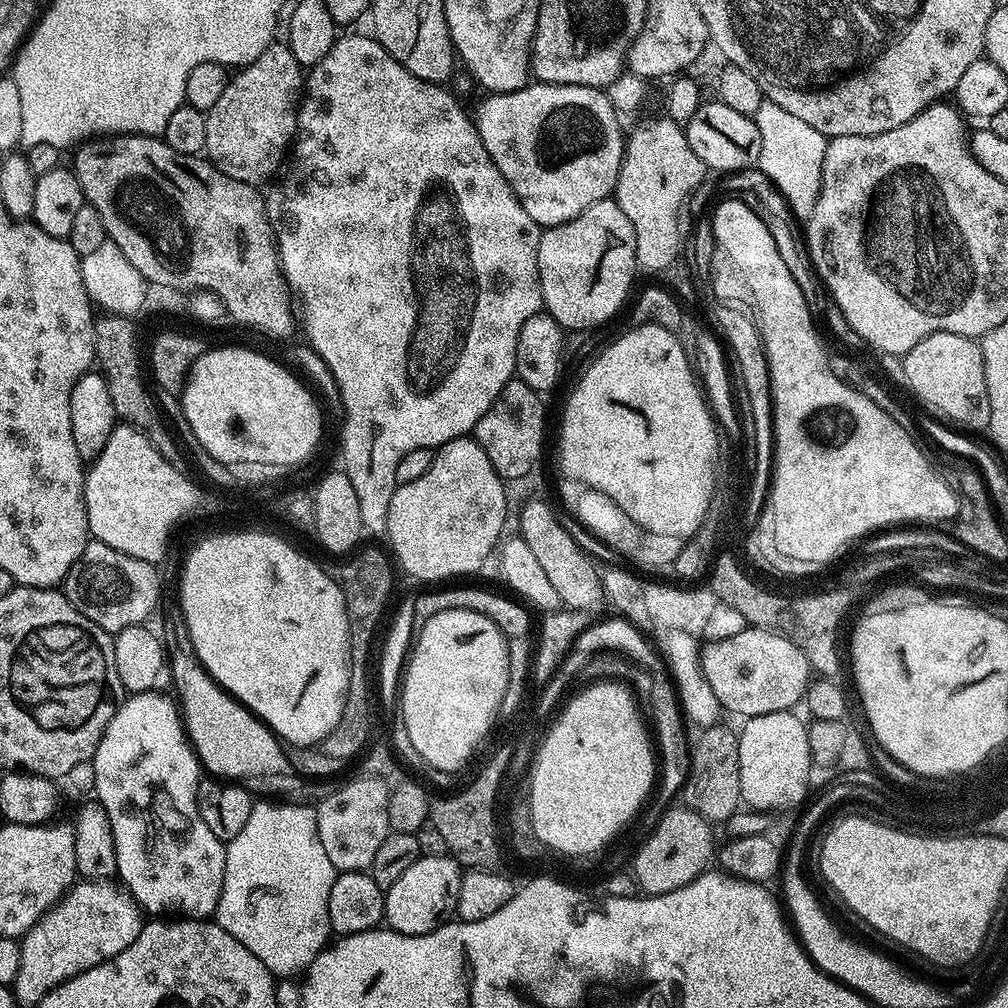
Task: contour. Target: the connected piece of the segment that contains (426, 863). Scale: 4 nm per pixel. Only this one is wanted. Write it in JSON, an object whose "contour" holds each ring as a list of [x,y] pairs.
{"contour":[[[451,855],[421,856],[384,893],[384,920],[387,927],[404,936],[421,936],[440,927],[456,911],[461,875],[461,865]]]}

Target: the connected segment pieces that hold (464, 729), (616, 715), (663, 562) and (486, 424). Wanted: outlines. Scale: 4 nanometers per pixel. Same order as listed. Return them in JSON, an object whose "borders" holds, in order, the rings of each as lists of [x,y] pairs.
{"borders":[[[[442,610],[442,614],[434,614],[434,618],[426,621],[415,633],[402,676],[398,708],[400,712],[404,711],[403,735],[428,768],[437,768],[440,772],[458,771],[471,758],[480,739],[491,730],[496,711],[501,711],[510,687],[508,644],[498,626],[474,610]]],[[[618,682],[598,683],[602,684],[590,685],[563,705],[564,720],[556,724],[552,740],[544,744],[544,756],[540,756],[536,767],[536,829],[548,840],[548,850],[554,844],[552,852],[556,854],[561,848],[568,848],[564,854],[568,858],[575,852],[584,852],[584,848],[600,848],[600,840],[605,840],[608,832],[619,833],[623,824],[643,806],[658,776],[654,744],[649,729],[648,732],[644,729],[635,698],[622,685],[614,684]]],[[[566,478],[562,482],[560,494],[566,503],[574,506],[572,512],[576,520],[589,531],[593,539],[600,539],[604,545],[626,559],[642,566],[652,566],[654,568],[667,566],[668,568],[673,565],[682,552],[684,547],[683,537],[645,532],[608,495],[586,487],[574,479]]],[[[519,378],[508,381],[508,385],[498,394],[498,398],[482,414],[476,423],[474,438],[486,450],[490,466],[505,482],[520,482],[524,475],[533,471],[544,452],[544,404],[541,393],[535,392]]]]}

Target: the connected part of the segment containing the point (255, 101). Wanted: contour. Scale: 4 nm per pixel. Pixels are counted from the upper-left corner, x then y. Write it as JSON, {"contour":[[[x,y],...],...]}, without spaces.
{"contour":[[[279,42],[268,44],[266,50],[264,50],[262,54],[260,54],[258,58],[254,60],[254,62],[245,65],[237,72],[239,72],[237,75],[235,73],[229,79],[229,82],[225,90],[223,90],[221,97],[219,97],[214,106],[211,107],[211,110],[208,113],[205,113],[207,120],[206,148],[204,152],[207,159],[209,159],[218,170],[221,170],[222,173],[226,174],[226,176],[230,176],[230,178],[234,178],[238,181],[244,181],[245,183],[256,186],[259,185],[258,182],[264,181],[277,170],[283,158],[285,161],[289,144],[293,141],[296,133],[296,117],[299,113],[299,102],[302,98],[304,72],[302,66],[297,62],[297,59],[294,58],[293,52],[288,48],[287,43],[284,42],[280,42],[280,44]]]}

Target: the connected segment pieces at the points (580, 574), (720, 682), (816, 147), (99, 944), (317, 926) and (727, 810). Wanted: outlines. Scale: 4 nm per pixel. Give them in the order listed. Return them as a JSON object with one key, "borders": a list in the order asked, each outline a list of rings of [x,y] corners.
{"borders":[[[[530,500],[518,514],[518,534],[523,537],[526,546],[534,553],[534,558],[542,565],[546,578],[554,586],[561,605],[565,608],[587,609],[601,597],[601,584],[598,568],[583,552],[581,541],[575,540],[562,526],[561,519],[542,500]]],[[[745,626],[742,634],[734,634],[734,638],[713,640],[703,645],[700,654],[702,670],[706,681],[714,690],[721,709],[725,713],[733,712],[739,718],[774,714],[795,709],[796,703],[805,699],[810,683],[810,669],[806,654],[794,642],[786,642],[784,636],[779,636],[766,628]]],[[[764,103],[755,114],[758,134],[762,134],[762,150],[758,168],[776,185],[777,190],[787,200],[796,218],[807,218],[814,210],[814,202],[820,193],[822,182],[822,162],[828,140],[814,126],[786,114],[782,106]]],[[[107,880],[73,883],[63,900],[20,940],[22,966],[14,985],[16,999],[21,1005],[34,1006],[50,989],[122,954],[138,938],[140,916],[140,905],[119,883]]],[[[268,798],[253,803],[250,819],[246,821],[246,826],[242,826],[242,831],[232,840],[227,841],[226,874],[222,878],[222,894],[218,898],[214,920],[215,923],[222,926],[222,930],[226,930],[226,934],[234,934],[234,938],[238,938],[238,942],[242,942],[242,946],[246,946],[246,950],[250,950],[250,954],[254,954],[254,958],[258,958],[258,962],[262,962],[262,966],[269,968],[273,977],[288,978],[296,974],[292,972],[303,973],[314,962],[314,958],[318,958],[320,951],[329,947],[330,939],[328,940],[328,936],[333,935],[330,926],[330,886],[334,886],[338,873],[330,862],[329,856],[326,855],[326,849],[322,846],[322,838],[318,838],[315,807],[309,806],[307,808],[304,804],[276,803],[280,802],[273,802]]],[[[717,724],[703,729],[700,738],[693,743],[688,762],[687,776],[684,779],[682,800],[692,812],[698,813],[711,824],[727,823],[729,817],[735,813],[741,803],[741,780],[738,774],[738,746],[739,737],[735,731],[728,732]]]]}

